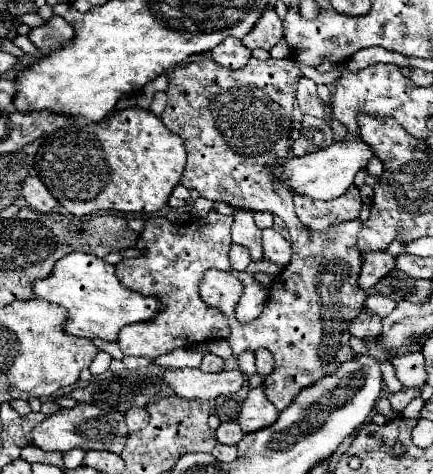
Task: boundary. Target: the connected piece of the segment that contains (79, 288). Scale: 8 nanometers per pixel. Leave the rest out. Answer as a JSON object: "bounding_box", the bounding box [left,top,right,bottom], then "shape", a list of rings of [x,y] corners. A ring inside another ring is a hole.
{"bounding_box":[32,253,160,341],"shape":[[[70,253],[58,259],[54,271],[46,279],[38,279],[32,283],[32,293],[36,299],[46,299],[62,305],[68,311],[64,331],[86,339],[100,337],[104,341],[116,341],[116,333],[124,325],[152,319],[160,309],[156,297],[144,297],[122,287],[116,279],[114,265],[108,265],[102,259],[86,253]]]}

